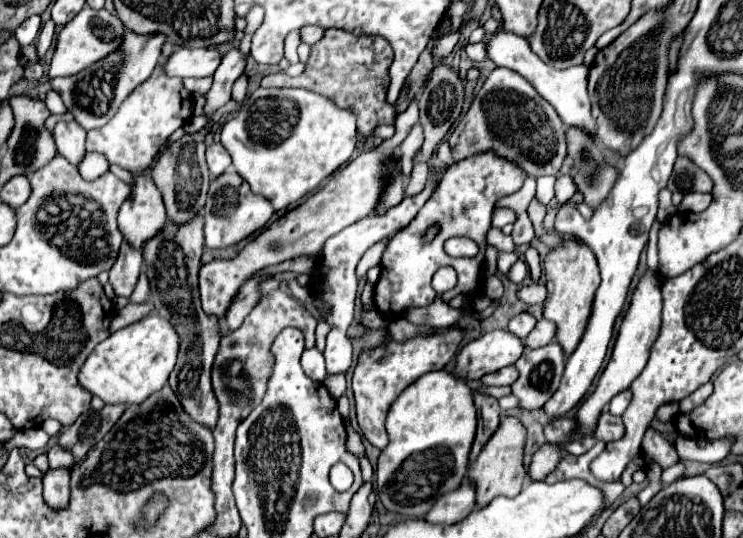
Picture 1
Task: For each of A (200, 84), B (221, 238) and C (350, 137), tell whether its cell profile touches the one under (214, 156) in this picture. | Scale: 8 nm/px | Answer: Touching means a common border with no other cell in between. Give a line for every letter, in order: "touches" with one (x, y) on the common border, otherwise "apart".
A: apart
B: touches (221, 173)
C: touches (226, 151)

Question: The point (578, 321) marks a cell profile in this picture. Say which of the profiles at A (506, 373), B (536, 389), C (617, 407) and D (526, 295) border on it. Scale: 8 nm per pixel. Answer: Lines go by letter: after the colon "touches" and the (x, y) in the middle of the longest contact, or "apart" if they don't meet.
A: apart
B: touches (561, 346)
C: apart
D: touches (546, 293)

